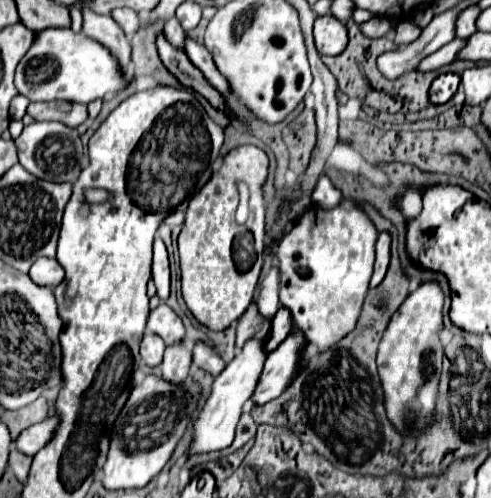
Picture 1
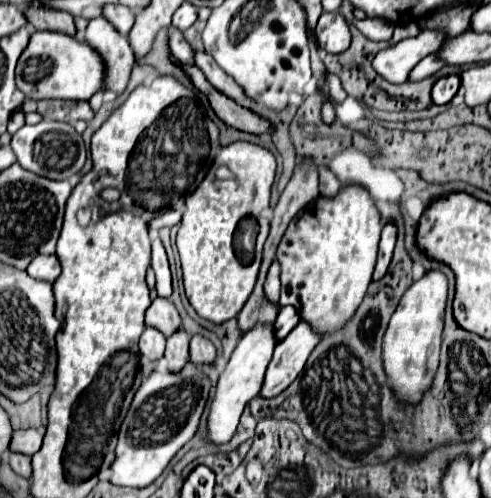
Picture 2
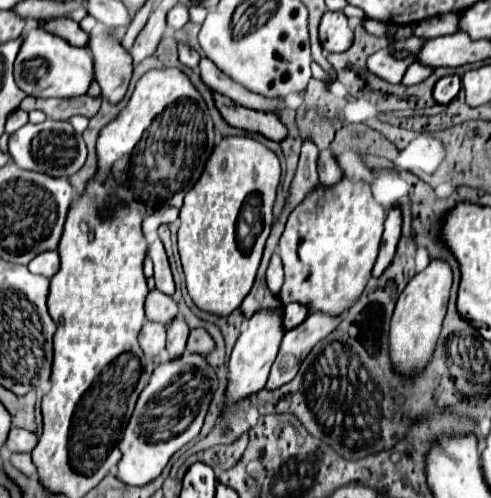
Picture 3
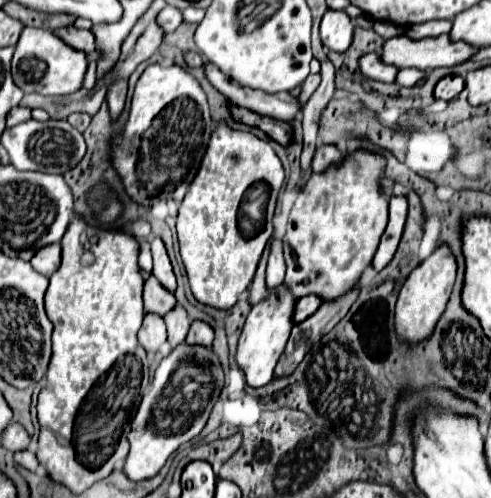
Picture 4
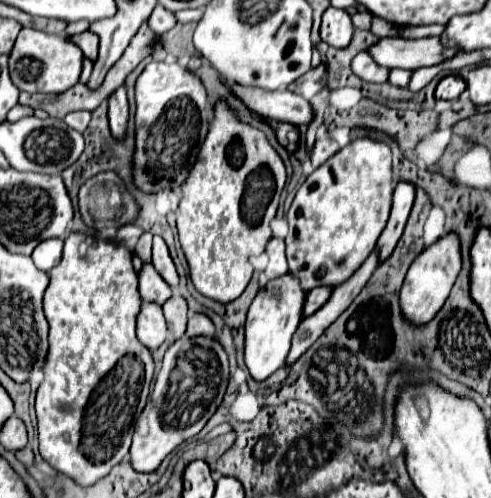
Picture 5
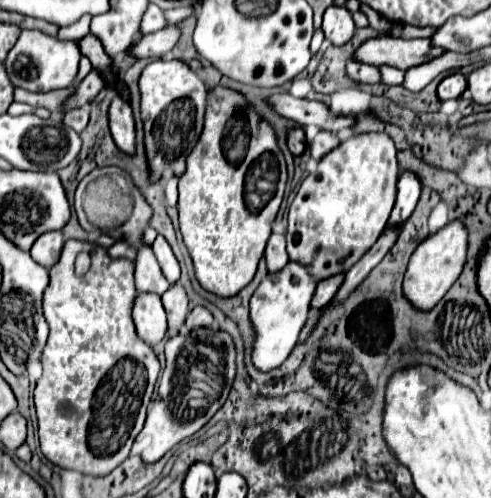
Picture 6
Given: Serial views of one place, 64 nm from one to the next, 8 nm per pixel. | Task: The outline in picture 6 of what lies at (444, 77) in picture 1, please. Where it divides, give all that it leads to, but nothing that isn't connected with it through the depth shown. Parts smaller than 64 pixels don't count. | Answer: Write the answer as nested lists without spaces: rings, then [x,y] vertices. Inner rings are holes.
[[[456,72],[452,76],[446,76],[440,84],[438,84],[438,96],[440,100],[450,100],[450,98],[460,98],[462,92],[466,90],[466,78]]]

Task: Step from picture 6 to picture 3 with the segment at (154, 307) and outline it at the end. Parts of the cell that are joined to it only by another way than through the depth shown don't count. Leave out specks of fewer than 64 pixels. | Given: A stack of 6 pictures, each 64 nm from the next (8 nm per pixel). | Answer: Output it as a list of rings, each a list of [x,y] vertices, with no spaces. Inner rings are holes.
[[[146,322],[138,340],[146,356],[158,356],[166,344],[166,328],[156,322]]]

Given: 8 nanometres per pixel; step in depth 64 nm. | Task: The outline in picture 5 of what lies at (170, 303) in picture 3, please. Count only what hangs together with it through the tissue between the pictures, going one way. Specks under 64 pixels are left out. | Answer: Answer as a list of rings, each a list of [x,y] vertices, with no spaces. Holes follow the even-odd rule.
[[[144,264],[142,272],[138,274],[140,280],[140,296],[144,302],[156,302],[156,304],[164,304],[166,300],[172,298],[172,288],[160,278],[160,274],[154,270],[152,264]]]

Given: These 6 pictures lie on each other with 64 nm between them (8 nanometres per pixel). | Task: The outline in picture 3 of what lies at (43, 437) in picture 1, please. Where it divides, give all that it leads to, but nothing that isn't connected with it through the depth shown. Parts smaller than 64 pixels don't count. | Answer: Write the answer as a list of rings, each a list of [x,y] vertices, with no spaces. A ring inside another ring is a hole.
[[[12,428],[6,440],[6,448],[10,452],[32,452],[36,444],[38,444],[38,436],[24,428]]]

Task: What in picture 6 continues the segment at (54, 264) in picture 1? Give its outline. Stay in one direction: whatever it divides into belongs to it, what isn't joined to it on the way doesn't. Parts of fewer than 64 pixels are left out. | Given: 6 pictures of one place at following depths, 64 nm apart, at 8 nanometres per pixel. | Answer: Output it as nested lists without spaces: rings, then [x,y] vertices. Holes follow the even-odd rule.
[[[46,232],[34,242],[30,254],[38,264],[42,264],[44,268],[50,268],[60,258],[62,246],[64,246],[62,232]]]

